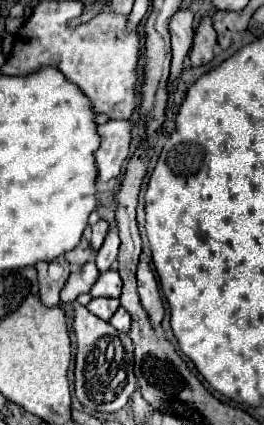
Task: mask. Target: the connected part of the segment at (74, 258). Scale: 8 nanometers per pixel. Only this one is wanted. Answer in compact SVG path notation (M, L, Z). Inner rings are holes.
M81 238L81 242L79 242L73 250L69 250L69 252L65 254L65 260L67 260L69 264L83 266L85 262L91 260L91 256L93 256L93 250L91 250L91 246L89 246L89 240L87 240L87 238Z

